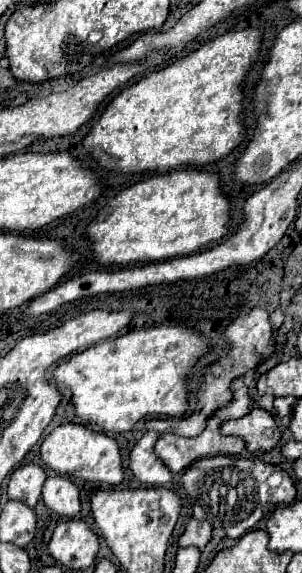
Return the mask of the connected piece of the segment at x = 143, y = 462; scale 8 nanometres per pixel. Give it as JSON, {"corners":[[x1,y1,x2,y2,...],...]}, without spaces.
{"corners":[[148,431,130,451,128,467,132,475,148,485,148,487,168,487,172,481,170,469,154,455,154,443,158,439,158,433]]}

